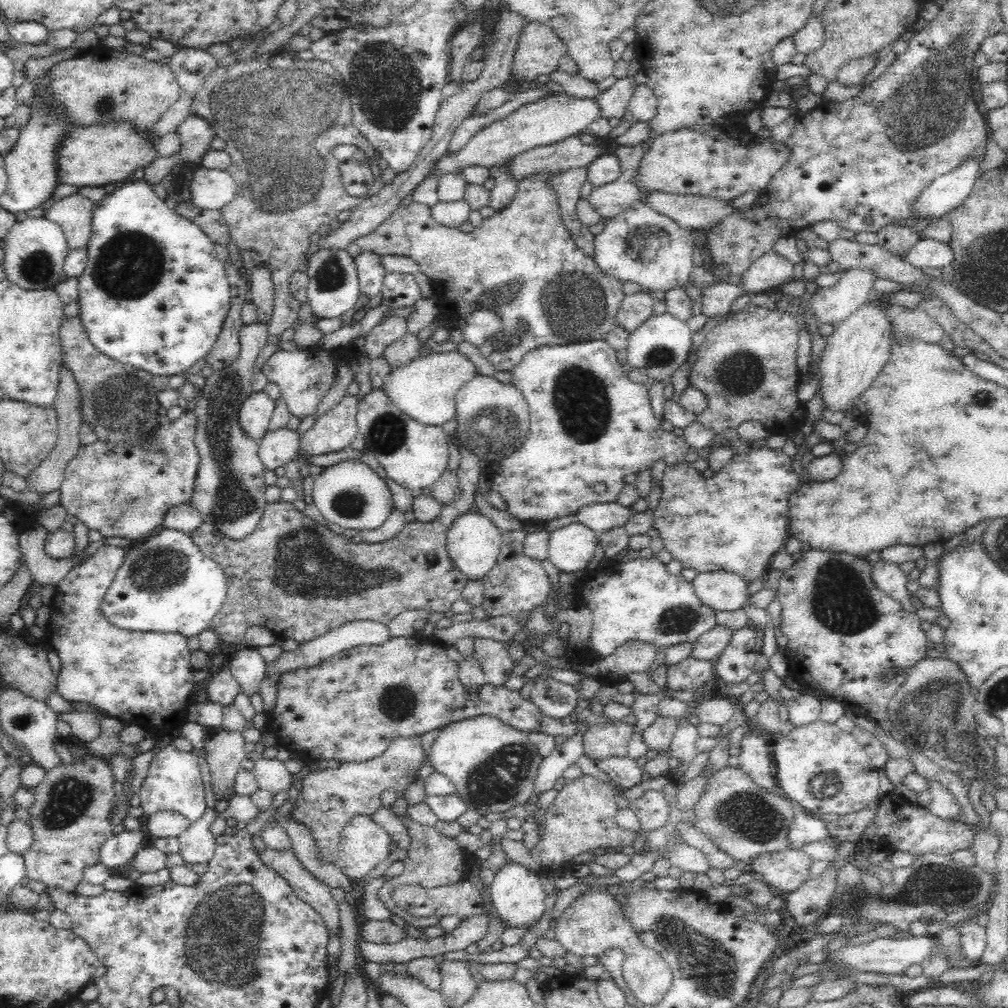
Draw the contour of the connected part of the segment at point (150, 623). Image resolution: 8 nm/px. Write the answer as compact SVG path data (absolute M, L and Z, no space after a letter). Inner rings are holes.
M161 527L144 540L134 542L125 551L124 562L116 572L101 604L101 613L120 629L142 632L176 632L190 638L211 628L214 615L224 604L227 582L224 570L207 558L190 534Z

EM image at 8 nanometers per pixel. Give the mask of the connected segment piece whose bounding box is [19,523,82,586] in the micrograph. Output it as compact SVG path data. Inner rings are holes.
M39 523L28 524L20 534L19 547L33 581L41 586L55 586L79 564L82 553L63 559L50 558L44 550L47 533Z

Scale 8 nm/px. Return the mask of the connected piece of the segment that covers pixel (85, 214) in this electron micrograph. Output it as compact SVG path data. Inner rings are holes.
M74 193L57 199L44 217L63 228L68 250L86 247L92 233L92 212L96 204L84 196Z

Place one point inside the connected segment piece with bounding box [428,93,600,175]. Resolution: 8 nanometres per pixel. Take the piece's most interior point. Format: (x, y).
(548, 120)

